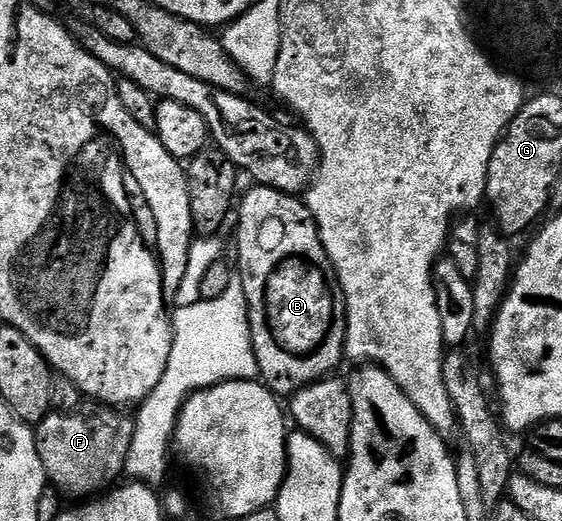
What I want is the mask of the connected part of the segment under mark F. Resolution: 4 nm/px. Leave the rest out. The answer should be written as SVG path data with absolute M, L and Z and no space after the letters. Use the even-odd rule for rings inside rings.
M90 399L77 411L52 411L36 426L34 429L36 451L40 455L40 463L44 463L46 480L58 490L63 498L93 498L109 490L119 480L117 477L121 478L125 474L128 447L132 447L132 435L134 434L134 417L126 413L129 412Z

